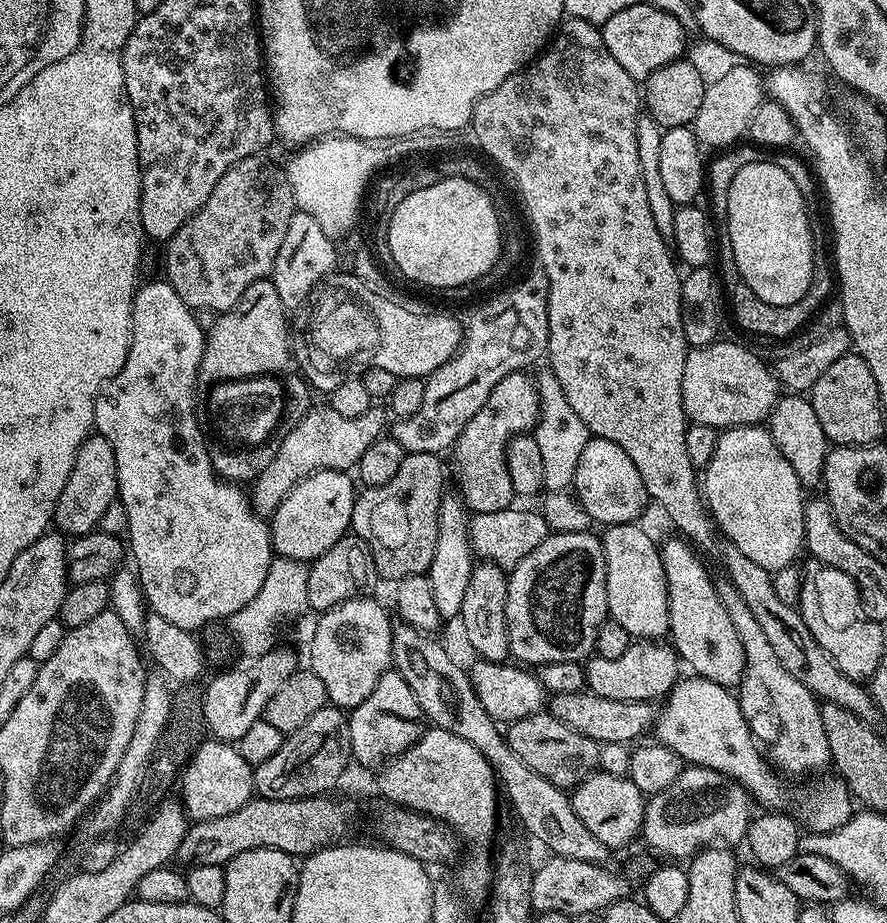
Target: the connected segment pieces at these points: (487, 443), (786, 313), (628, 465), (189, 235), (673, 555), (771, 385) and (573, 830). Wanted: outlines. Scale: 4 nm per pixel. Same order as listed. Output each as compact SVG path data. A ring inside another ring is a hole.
M527 371L506 374L506 378L490 390L490 398L486 398L482 410L466 422L462 434L450 449L456 480L460 483L459 495L473 513L502 510L513 503L514 493L504 451L512 437L535 429L536 421L540 419L536 382L528 375Z
M727 238L721 239L718 244L718 264L720 260L720 268L718 267L719 275L722 277L722 288L726 293L726 300L732 303L732 312L736 315L736 324L744 332L749 332L752 336L760 336L756 338L763 338L768 342L775 342L777 340L787 340L789 336L796 335L813 319L812 311L823 302L828 296L828 291L833 291L834 288L834 272L830 267L830 260L824 257L824 254L817 255L814 261L814 270L812 271L812 284L806 290L806 294L802 298L798 298L798 302L794 302L790 306L774 306L770 302L762 302L762 298L758 298L750 290L750 286L746 286L746 282L740 278L740 271L736 268L734 262L734 250L730 246Z
M589 439L578 460L572 484L574 494L583 509L590 514L593 523L601 523L602 526L635 523L645 506L648 506L645 483L638 474L638 468L620 446L606 439Z
M257 154L230 166L230 170L218 178L214 190L210 190L210 198L206 198L204 205L167 241L166 279L174 286L178 298L193 310L205 307L217 314L230 310L251 284L272 275L274 258L282 246L282 238L286 238L286 226L290 226L290 218L298 209L287 171L264 158Z
M675 538L659 545L662 558L662 570L666 574L666 586L668 587L668 609L670 610L670 644L677 657L689 664L691 671L697 676L706 678L710 682L718 682L718 686L729 690L735 689L742 678L744 659L742 658L742 642L738 642L738 634L734 630L734 622L730 622L730 614L726 614L726 606L716 593L714 580L708 577L699 558L695 556L693 545L687 539Z
M721 338L712 344L691 349L686 358L686 370L682 370L682 406L684 415L693 424L710 426L717 430L737 428L747 424L763 425L772 415L776 401L782 395L782 385L775 371L756 355L751 347L743 348L732 340Z
M403 622L397 623L392 630L392 662L395 671L400 672L410 685L410 690L414 690L414 698L418 698L418 706L422 706L425 717L435 727L450 730L450 734L458 734L458 738L466 738L474 750L488 759L499 787L503 795L504 792L508 795L521 826L538 843L545 844L551 855L604 864L607 856L610 856L610 849L598 842L598 838L594 838L586 826L582 826L582 818L578 818L569 793L554 786L554 782L546 782L542 774L534 774L534 770L530 770L530 766L526 766L526 762L522 762L522 758L510 750L501 725L490 714L486 714L472 685L471 675L456 665L455 658L436 638Z

